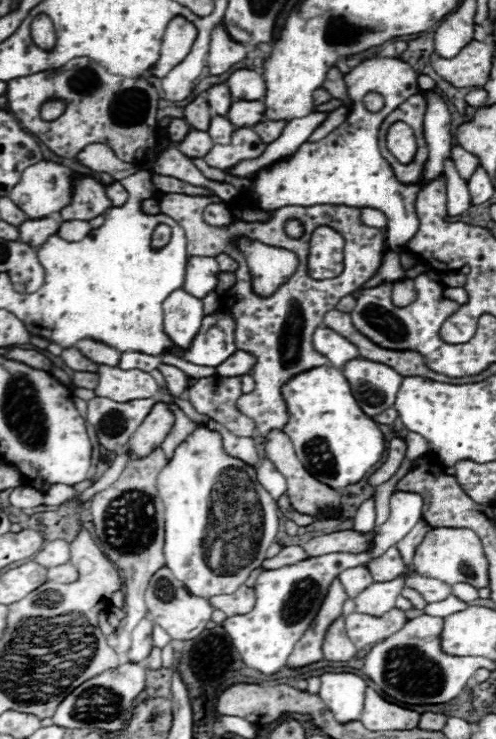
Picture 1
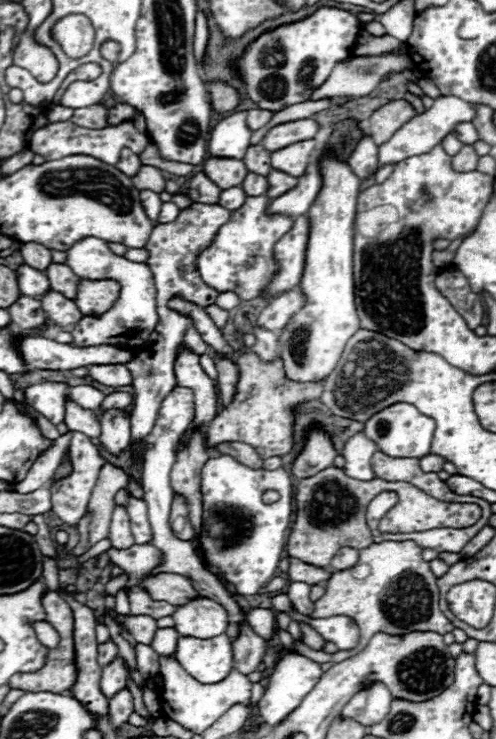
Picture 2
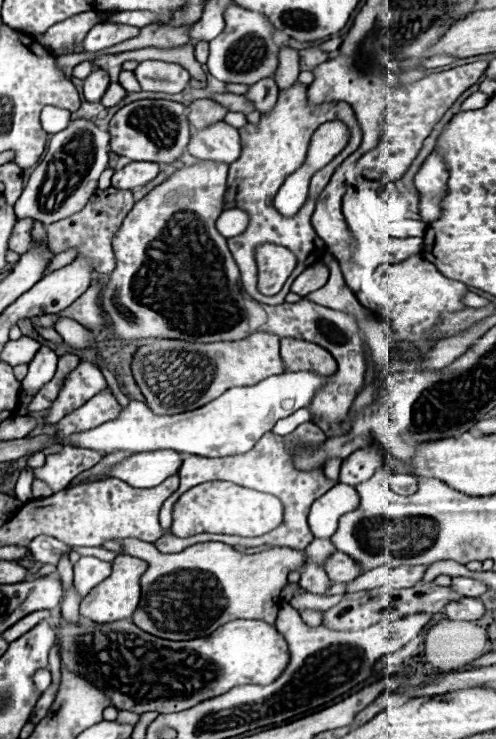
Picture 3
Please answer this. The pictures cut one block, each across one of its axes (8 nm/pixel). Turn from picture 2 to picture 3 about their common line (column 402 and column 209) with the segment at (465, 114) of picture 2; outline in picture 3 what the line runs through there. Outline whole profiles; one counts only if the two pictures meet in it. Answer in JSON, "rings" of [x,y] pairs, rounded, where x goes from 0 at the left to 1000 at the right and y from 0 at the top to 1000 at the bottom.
{"rings":[[[456,165],[423,168],[403,176],[387,176],[379,206],[403,217],[435,217],[468,222],[484,214],[484,181]]]}

